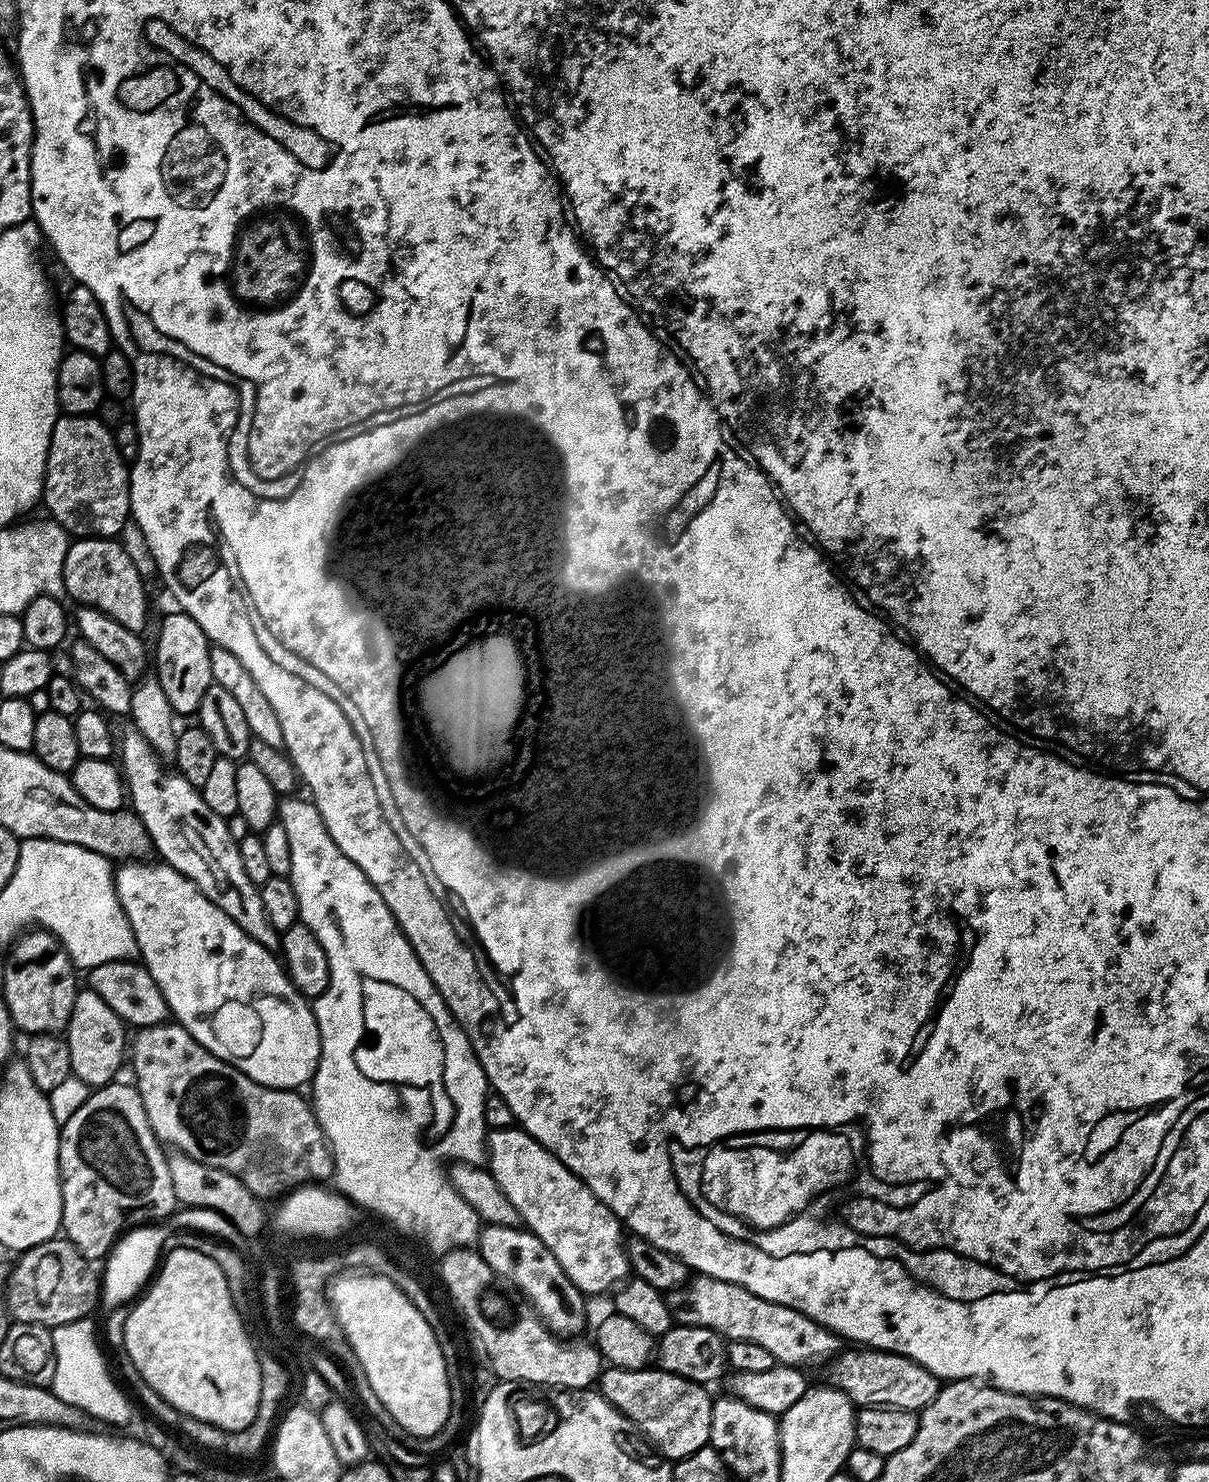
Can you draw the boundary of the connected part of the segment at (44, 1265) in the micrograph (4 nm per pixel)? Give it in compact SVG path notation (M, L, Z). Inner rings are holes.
M53 1238L37 1248L19 1253L20 1260L11 1265L8 1274L8 1314L18 1324L41 1324L43 1328L57 1328L75 1320L87 1320L101 1303L101 1277L93 1265L66 1238Z

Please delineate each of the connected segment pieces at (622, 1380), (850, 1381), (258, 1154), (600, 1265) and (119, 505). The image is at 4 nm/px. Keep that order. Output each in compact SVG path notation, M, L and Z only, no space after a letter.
M605 1367L598 1381L600 1395L607 1398L626 1419L658 1449L661 1456L679 1462L698 1450L709 1447L713 1393L705 1385L695 1384L678 1374L661 1372L659 1367L622 1370Z
M848 1346L827 1361L827 1383L841 1388L853 1404L860 1408L901 1408L907 1412L919 1413L939 1394L942 1381L930 1374L926 1366L914 1362L897 1352L886 1352L867 1346Z
M165 1022L149 1028L142 1028L135 1035L136 1041L133 1044L131 1041L130 1044L130 1064L132 1060L132 1068L136 1071L134 1087L140 1092L142 1106L146 1106L146 1118L150 1118L150 1126L154 1130L154 1134L165 1145L173 1144L171 1147L175 1151L185 1152L187 1156L194 1158L199 1164L214 1166L226 1170L226 1174L234 1174L234 1178L238 1178L238 1182L242 1182L242 1186L246 1186L246 1190L250 1190L264 1202L269 1202L268 1200L274 1199L275 1196L275 1200L283 1197L301 1185L311 1185L313 1182L328 1182L333 1179L332 1149L328 1146L328 1139L324 1136L324 1131L311 1103L305 1097L303 1100L299 1091L290 1088L271 1088L254 1082L254 1078L242 1074L242 1070L238 1070L228 1061L210 1054L210 1050L206 1050L182 1025L175 1022Z
M519 1126L489 1131L486 1136L486 1164L498 1186L502 1186L502 1194L506 1194L514 1210L518 1210L523 1227L534 1233L548 1247L550 1254L558 1258L558 1266L562 1266L566 1278L574 1282L577 1290L589 1297L596 1296L599 1292L611 1293L629 1279L626 1232L620 1219L553 1152L546 1151L529 1132Z
M61 414L56 417L44 471L44 494L42 497L43 507L48 507L47 515L51 519L61 524L67 532L76 538L119 537L124 523L129 523L132 510L130 490L128 489L129 479L130 468L122 458L122 454L118 454L113 429L108 428L92 414L86 416Z

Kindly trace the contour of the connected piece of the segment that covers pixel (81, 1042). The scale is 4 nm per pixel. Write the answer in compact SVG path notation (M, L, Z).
M80 990L76 993L74 1010L66 1029L66 1041L70 1050L71 1075L82 1078L90 1086L111 1084L117 1079L116 1071L120 1063L126 1060L126 1040L124 1044L124 1021L98 998L91 990Z

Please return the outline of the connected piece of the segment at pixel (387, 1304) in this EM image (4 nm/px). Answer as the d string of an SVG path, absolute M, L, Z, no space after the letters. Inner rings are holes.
M352 1270L336 1276L328 1285L328 1300L336 1314L336 1320L344 1339L352 1348L370 1382L370 1390L377 1395L382 1406L394 1416L398 1426L412 1435L433 1436L446 1426L450 1418L452 1391L448 1385L448 1367L436 1337L437 1329L432 1328L429 1317L419 1312L410 1298L396 1283L383 1274L370 1271Z

